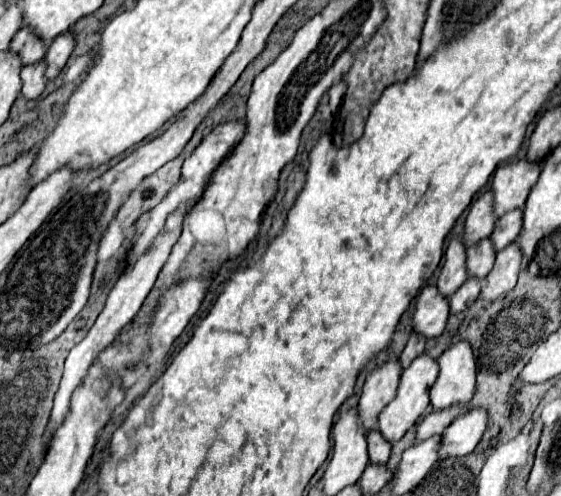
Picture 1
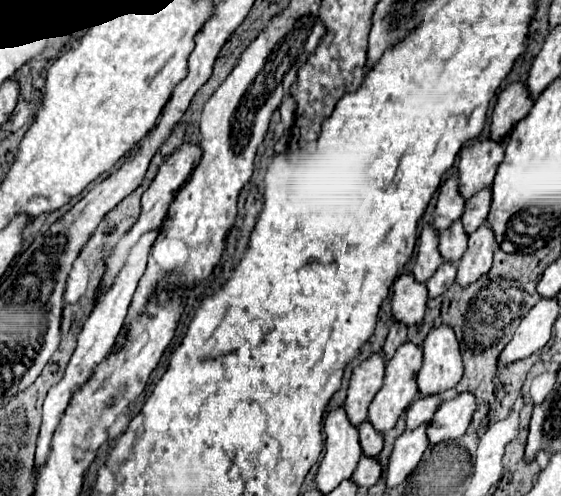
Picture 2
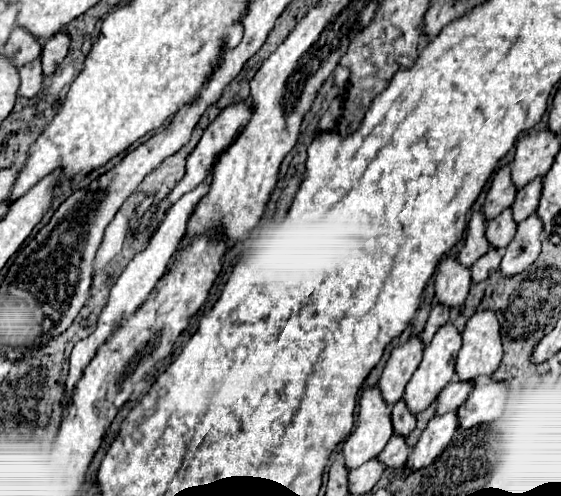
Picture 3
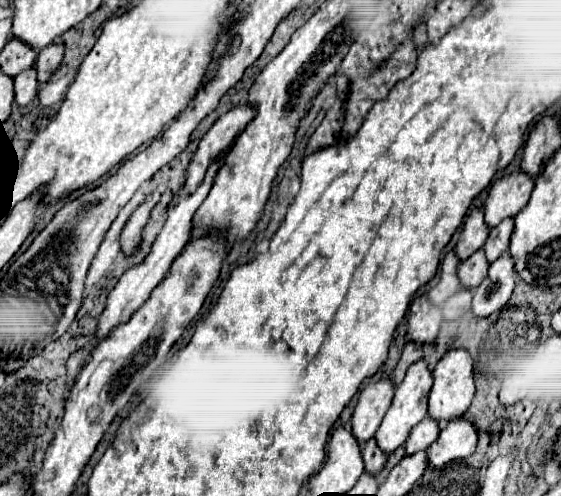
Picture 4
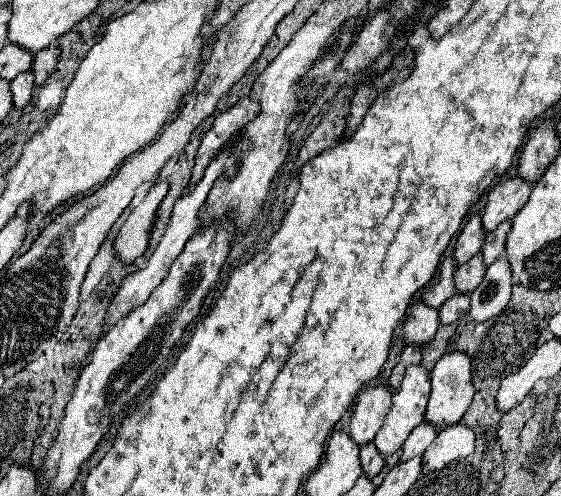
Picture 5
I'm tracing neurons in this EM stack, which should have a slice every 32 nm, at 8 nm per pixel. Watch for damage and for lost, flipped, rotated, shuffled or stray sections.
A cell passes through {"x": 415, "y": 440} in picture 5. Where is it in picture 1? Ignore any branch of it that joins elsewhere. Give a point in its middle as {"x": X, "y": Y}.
{"x": 435, "y": 425}

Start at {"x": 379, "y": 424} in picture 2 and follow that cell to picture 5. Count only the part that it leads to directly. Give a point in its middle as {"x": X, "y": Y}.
{"x": 407, "y": 412}

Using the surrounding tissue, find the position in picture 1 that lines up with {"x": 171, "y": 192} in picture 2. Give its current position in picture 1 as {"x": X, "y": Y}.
{"x": 213, "y": 162}

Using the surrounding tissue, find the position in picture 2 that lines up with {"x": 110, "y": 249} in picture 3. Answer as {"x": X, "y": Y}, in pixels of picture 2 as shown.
{"x": 74, "y": 295}

